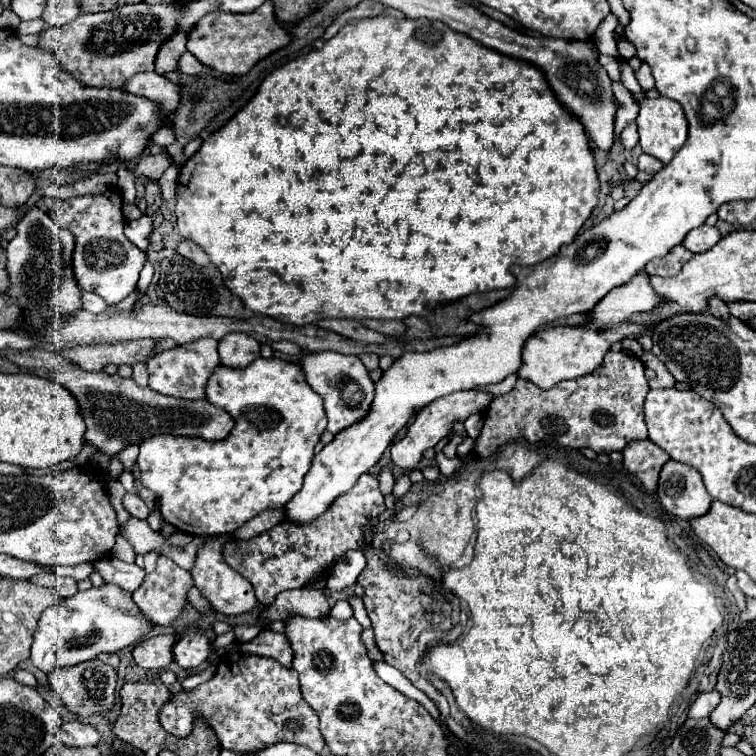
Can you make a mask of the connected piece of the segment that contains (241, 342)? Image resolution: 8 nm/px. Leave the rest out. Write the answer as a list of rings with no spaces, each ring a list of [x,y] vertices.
[[[232,333],[218,343],[218,353],[222,365],[242,369],[260,357],[260,343],[246,333]]]

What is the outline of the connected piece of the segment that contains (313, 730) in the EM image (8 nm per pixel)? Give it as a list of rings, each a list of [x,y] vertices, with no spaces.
[[[224,657],[218,663],[216,675],[198,685],[194,691],[176,693],[170,703],[160,711],[164,729],[172,735],[184,737],[192,731],[196,717],[204,717],[212,725],[222,749],[238,753],[258,753],[274,743],[288,741],[310,747],[320,753],[324,749],[324,737],[318,729],[318,715],[304,701],[294,669],[282,667],[270,657],[244,657],[246,667],[240,667],[242,659]]]

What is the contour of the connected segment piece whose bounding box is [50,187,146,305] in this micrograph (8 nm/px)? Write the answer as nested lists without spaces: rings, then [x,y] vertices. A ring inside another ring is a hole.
[[[108,187],[104,193],[60,199],[50,209],[50,217],[76,239],[72,271],[82,291],[98,293],[108,305],[116,305],[136,289],[138,275],[146,263],[146,253],[124,237],[122,193],[116,187]]]

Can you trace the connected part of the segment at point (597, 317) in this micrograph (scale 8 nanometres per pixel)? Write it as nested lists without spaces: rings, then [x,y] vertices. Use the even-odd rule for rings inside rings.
[[[634,275],[628,285],[612,289],[592,309],[592,323],[588,323],[588,327],[550,327],[536,331],[530,339],[526,339],[522,347],[522,365],[516,375],[538,385],[540,389],[550,389],[560,381],[578,379],[592,373],[602,363],[606,351],[614,341],[622,341],[624,337],[640,335],[646,331],[646,327],[628,323],[628,315],[634,315],[636,311],[652,311],[656,303],[660,303],[660,297],[652,291],[652,287],[648,287],[648,275]]]

